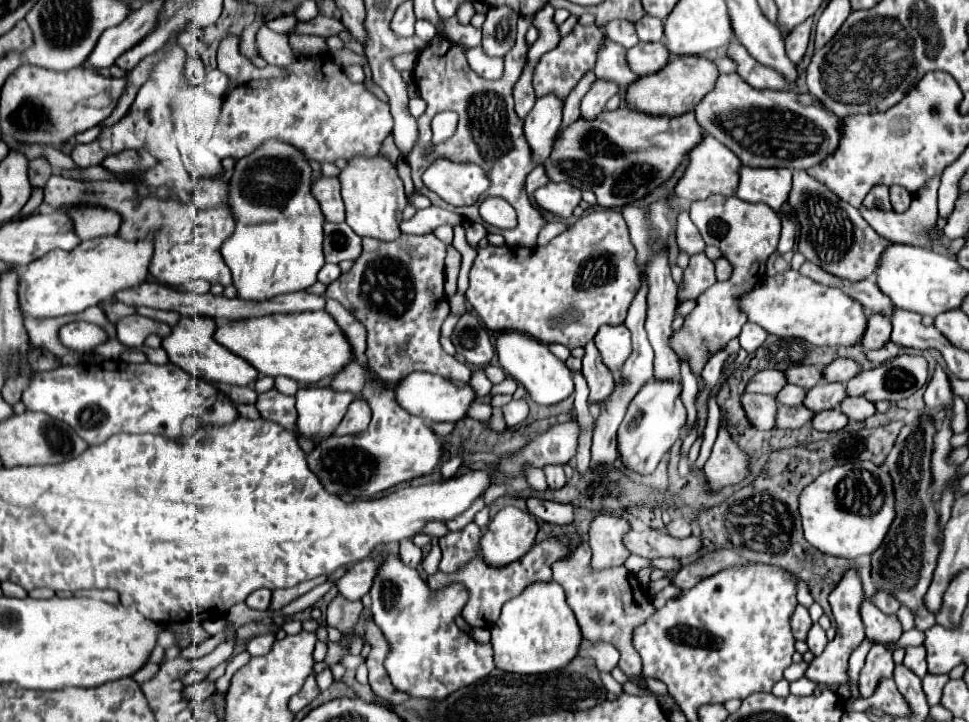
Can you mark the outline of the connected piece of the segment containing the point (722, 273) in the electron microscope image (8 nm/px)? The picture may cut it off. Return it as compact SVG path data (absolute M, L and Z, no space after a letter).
M723 256L715 260L715 270L717 270L717 280L729 280L729 276L731 276L731 264Z

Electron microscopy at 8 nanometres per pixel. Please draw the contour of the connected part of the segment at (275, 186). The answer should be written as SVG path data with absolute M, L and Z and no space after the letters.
M267 140L259 152L237 160L235 170L229 172L229 206L237 220L235 232L221 246L225 264L231 270L233 286L237 288L237 298L241 300L271 300L273 296L307 290L317 282L317 272L323 262L323 212L317 200L311 196L311 168L307 158L291 148L289 144L279 144L277 140Z

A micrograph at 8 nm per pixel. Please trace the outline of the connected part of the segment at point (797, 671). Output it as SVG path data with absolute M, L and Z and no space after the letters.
M799 662L799 664L791 664L787 670L785 670L785 680L787 682L795 682L799 680L807 670L807 664L805 662Z

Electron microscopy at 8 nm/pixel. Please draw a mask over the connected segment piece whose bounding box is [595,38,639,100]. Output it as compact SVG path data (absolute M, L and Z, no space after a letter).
M609 38L607 44L603 46L603 52L599 52L599 64L595 66L595 76L601 80L615 82L619 86L621 100L625 100L627 88L639 80L627 64L627 50L621 44L611 42Z

